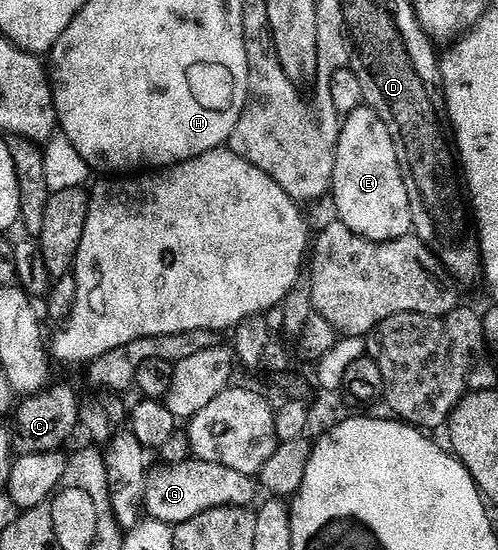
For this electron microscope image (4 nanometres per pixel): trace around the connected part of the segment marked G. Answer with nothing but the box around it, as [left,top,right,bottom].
[143,457,257,527]

